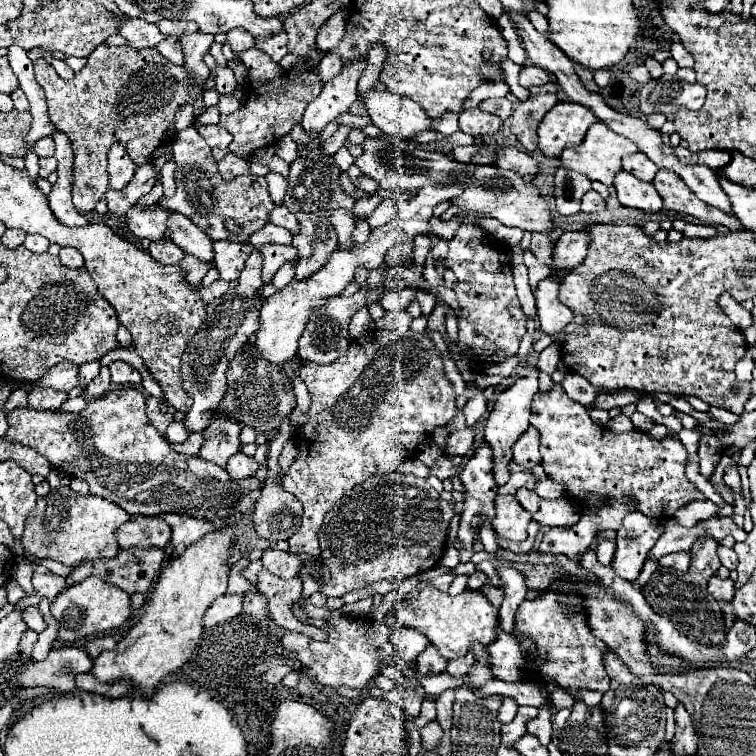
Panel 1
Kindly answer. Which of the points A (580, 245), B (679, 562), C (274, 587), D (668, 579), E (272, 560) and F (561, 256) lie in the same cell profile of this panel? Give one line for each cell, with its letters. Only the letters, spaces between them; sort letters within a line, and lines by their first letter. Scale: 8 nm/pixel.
A F
B
C
D
E

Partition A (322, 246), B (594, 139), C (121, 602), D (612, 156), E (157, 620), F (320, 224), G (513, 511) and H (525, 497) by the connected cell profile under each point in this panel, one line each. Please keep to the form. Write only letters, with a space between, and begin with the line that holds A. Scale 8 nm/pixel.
A F
B D
C
E
G
H

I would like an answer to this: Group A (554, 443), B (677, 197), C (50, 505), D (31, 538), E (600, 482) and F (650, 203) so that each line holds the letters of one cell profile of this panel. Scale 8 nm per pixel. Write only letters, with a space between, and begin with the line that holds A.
A E
B
C D
F

